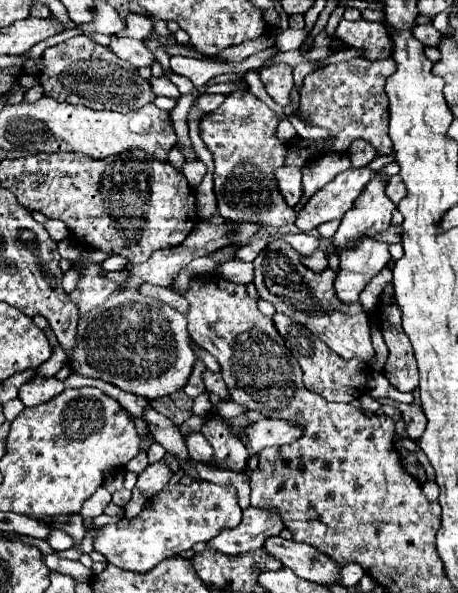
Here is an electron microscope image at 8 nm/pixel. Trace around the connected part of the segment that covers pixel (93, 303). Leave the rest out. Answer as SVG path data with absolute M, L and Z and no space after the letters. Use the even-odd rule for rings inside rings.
M199 221L197 227L193 229L193 233L189 233L189 237L185 237L185 241L181 245L175 245L173 249L161 249L157 253L153 253L153 257L149 257L149 261L145 261L145 265L129 265L127 267L127 281L123 285L113 283L111 279L105 277L105 271L101 267L101 263L81 263L81 243L71 237L71 239L63 239L59 243L59 251L63 259L69 259L71 267L79 273L79 283L77 287L69 293L71 301L79 307L79 325L77 325L77 345L73 349L73 353L69 355L69 367L73 373L85 375L85 377L95 377L101 379L105 383L111 383L123 391L147 397L147 399L157 399L163 395L171 395L179 389L185 387L193 365L195 365L195 353L191 349L191 337L187 333L187 319L183 319L181 313L177 311L149 311L149 297L139 293L139 287L143 283L151 283L151 285L161 285L161 287L171 287L173 281L177 279L177 273L195 257L205 257L209 253L219 251L221 247L225 247L227 239L231 239L231 229L233 225L229 223L221 223L221 225L209 225L205 221Z

